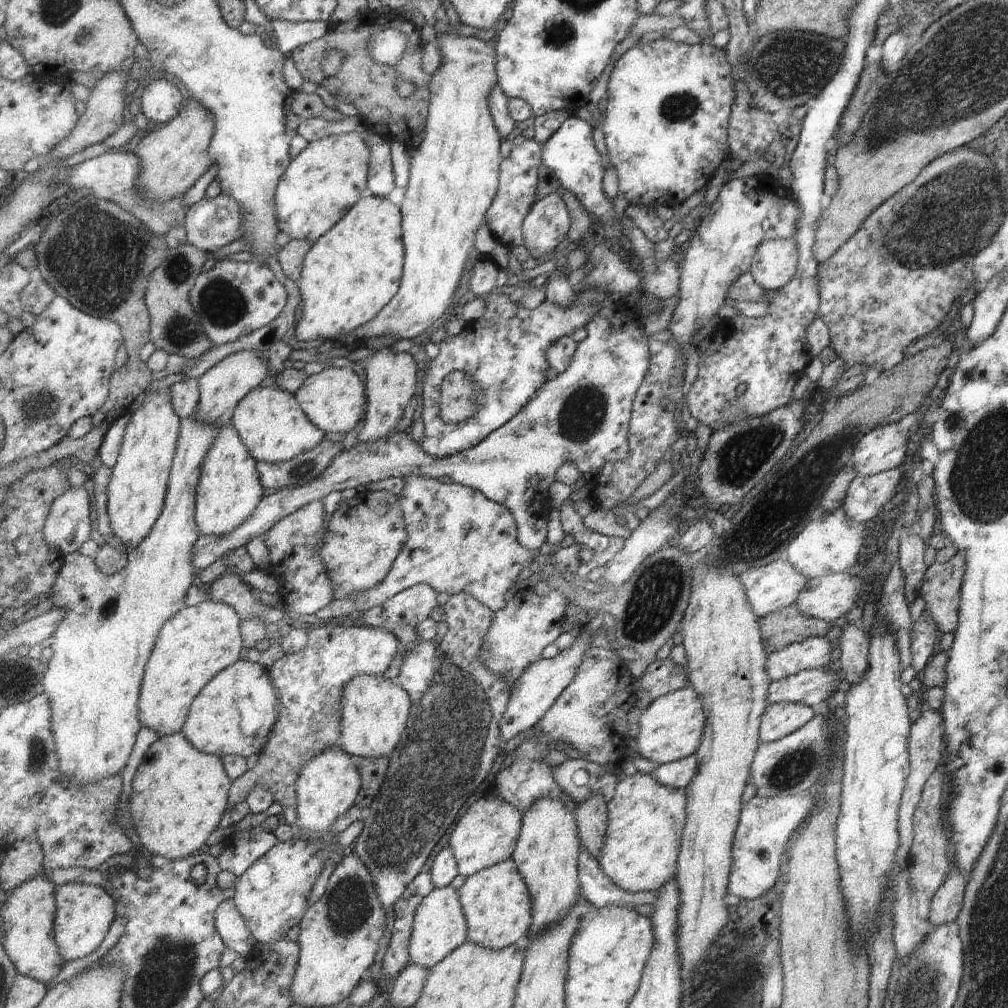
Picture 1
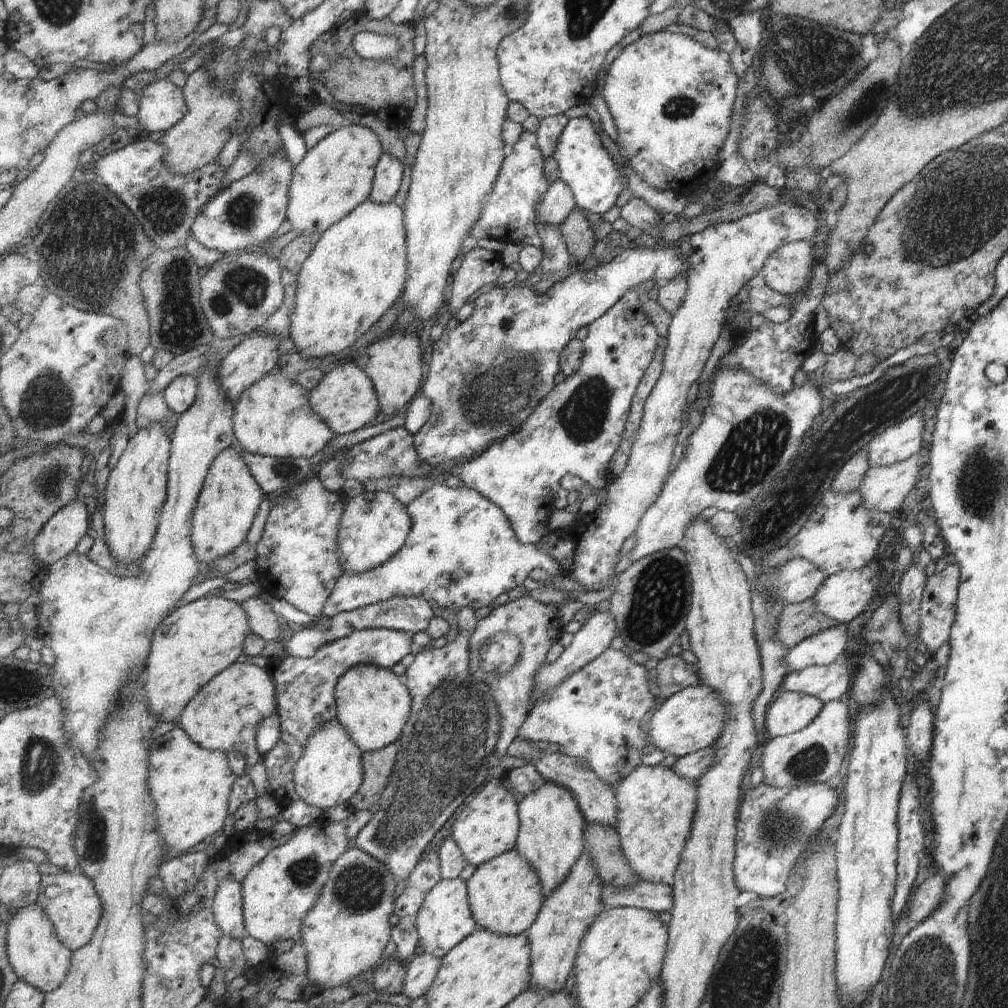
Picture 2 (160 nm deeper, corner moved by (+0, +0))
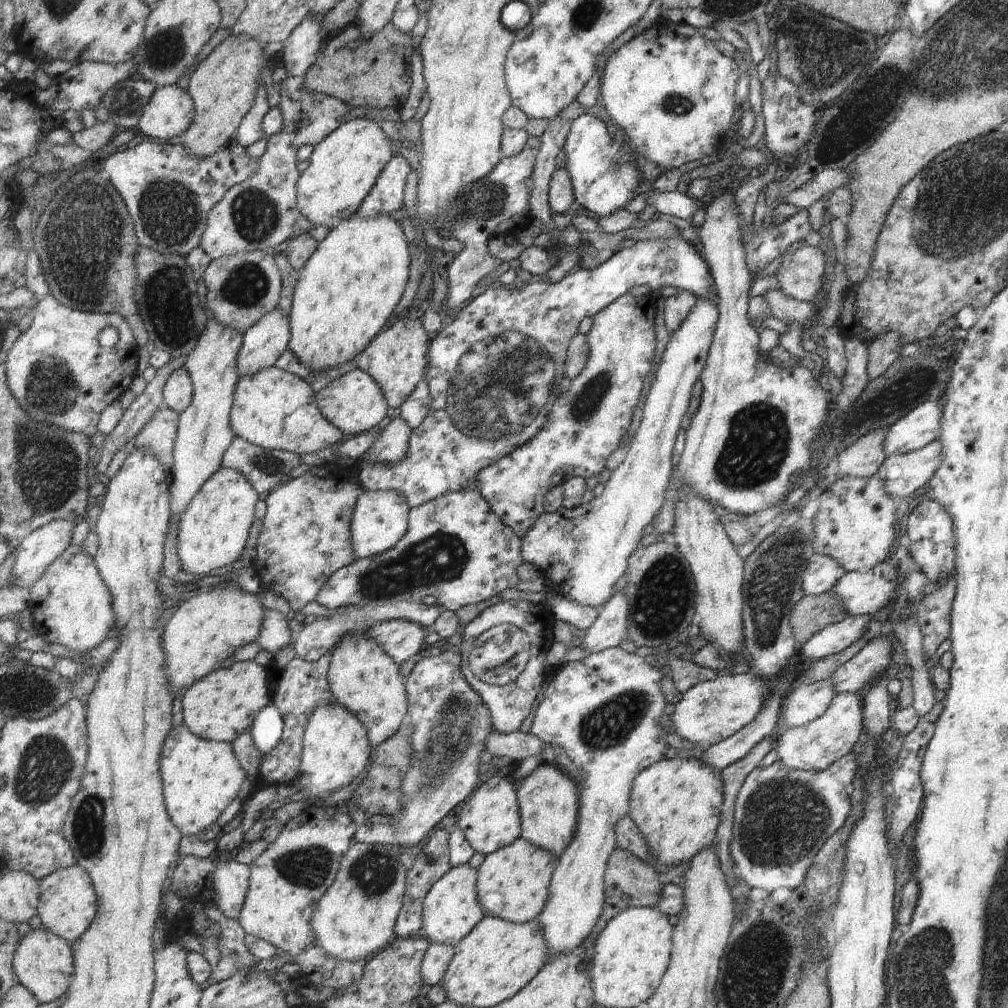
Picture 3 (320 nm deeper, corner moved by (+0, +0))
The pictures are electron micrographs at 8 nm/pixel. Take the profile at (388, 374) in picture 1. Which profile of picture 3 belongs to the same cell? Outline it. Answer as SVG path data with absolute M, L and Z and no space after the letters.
M412 313L401 316L392 321L384 331L373 339L373 342L357 358L357 364L365 372L368 372L380 384L384 390L384 395L390 407L400 408L400 406L412 395L417 384L426 376L428 370L428 352L433 339L429 338L428 330L421 323L421 318L417 318Z

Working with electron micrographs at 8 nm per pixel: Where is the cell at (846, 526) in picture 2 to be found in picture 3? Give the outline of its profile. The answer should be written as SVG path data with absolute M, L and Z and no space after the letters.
M877 475L865 478L841 477L832 482L817 498L818 506L812 520L814 552L830 556L837 564L847 571L869 571L876 564L887 561L894 550L893 540L898 537L893 526L896 526L898 515L907 510L908 498L891 498L884 491L883 481Z

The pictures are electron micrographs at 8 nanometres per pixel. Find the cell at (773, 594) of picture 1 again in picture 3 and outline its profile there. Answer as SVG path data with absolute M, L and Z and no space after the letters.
M814 552L806 558L805 568L800 574L801 590L804 595L825 594L843 573L844 570L830 556Z

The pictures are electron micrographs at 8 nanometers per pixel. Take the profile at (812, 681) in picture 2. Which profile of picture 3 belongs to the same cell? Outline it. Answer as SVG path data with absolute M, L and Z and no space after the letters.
M881 636L869 639L845 664L835 669L830 676L834 682L834 692L858 693L867 682L883 677L890 663L892 644Z

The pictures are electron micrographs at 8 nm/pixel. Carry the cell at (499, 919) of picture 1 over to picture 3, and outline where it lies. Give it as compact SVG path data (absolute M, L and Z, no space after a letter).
M523 838L488 854L479 866L478 897L487 915L524 923L535 920L548 903L557 858L546 848Z

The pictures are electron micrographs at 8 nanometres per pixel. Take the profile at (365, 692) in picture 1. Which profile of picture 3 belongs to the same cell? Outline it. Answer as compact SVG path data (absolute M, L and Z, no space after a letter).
M369 627L355 629L342 636L338 646L333 648L332 665L328 679L337 702L345 705L345 708L351 709L359 716L368 730L373 746L378 747L400 730L400 726L408 718L409 701L406 680L401 676L399 665L373 637L368 635L366 630L369 630Z

